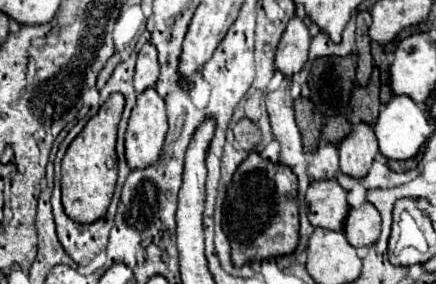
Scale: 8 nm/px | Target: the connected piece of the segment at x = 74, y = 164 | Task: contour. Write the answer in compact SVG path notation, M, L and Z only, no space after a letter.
M112 94L74 138L62 160L62 204L64 212L76 222L96 222L108 210L116 186L116 130L124 110L124 96Z

